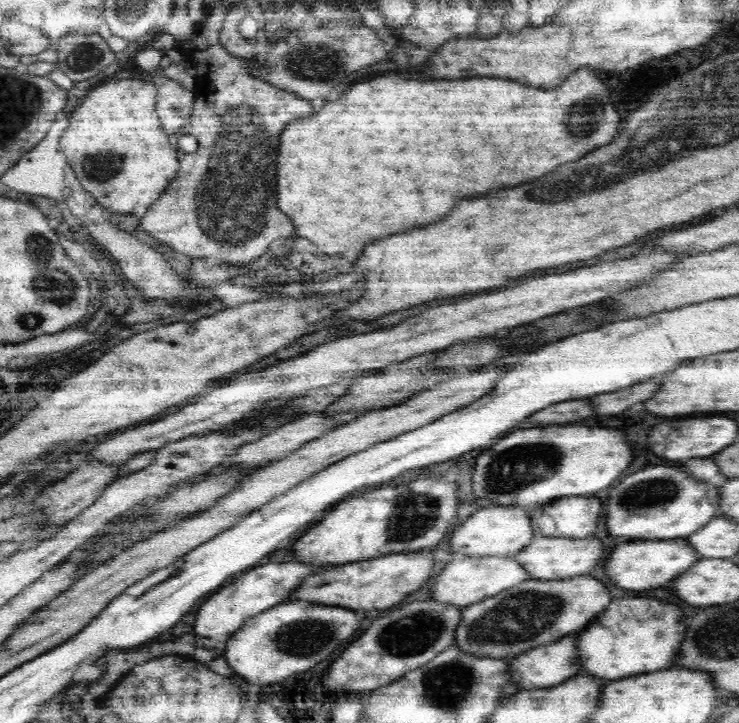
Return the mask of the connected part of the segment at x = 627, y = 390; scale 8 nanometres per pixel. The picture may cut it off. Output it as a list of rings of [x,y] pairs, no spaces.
[[[660,376],[650,378],[636,386],[624,387],[611,393],[602,393],[590,399],[592,399],[592,404],[598,404],[598,406],[594,406],[596,414],[620,414],[630,408],[632,404],[648,400],[660,386],[658,382],[660,382]]]

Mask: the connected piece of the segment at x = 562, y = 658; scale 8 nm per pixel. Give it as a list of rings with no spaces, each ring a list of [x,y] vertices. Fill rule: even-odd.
[[[576,636],[562,637],[556,642],[538,646],[534,650],[528,650],[510,660],[508,666],[511,672],[512,683],[521,689],[547,689],[561,682],[568,681],[574,674],[583,672],[578,660],[578,648],[576,648]],[[558,682],[558,684],[556,684]]]

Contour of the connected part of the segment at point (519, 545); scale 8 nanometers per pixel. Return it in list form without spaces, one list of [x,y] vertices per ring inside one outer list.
[[[494,504],[488,510],[477,510],[467,520],[454,528],[449,542],[453,554],[470,557],[503,557],[518,553],[530,544],[535,537],[530,513],[518,507],[506,507]]]

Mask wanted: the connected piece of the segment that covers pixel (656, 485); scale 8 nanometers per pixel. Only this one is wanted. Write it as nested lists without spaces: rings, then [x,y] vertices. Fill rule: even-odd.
[[[670,466],[629,471],[604,502],[608,530],[622,538],[684,539],[720,514],[720,490]]]

